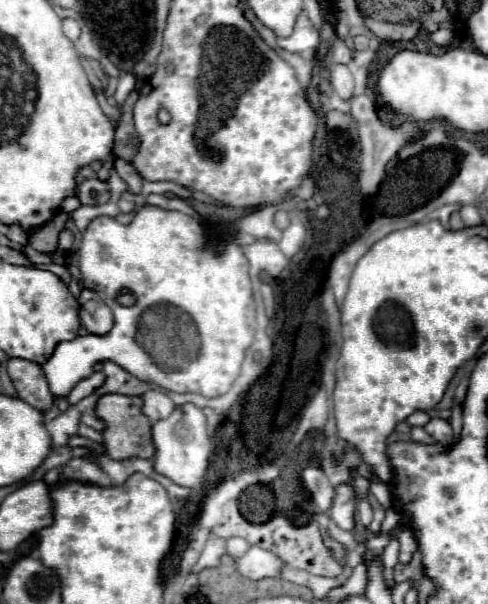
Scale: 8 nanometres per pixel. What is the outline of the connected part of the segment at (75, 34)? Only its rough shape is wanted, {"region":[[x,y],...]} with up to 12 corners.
{"region":[[73,18],[63,20],[63,32],[69,40],[81,34],[79,24]]}

